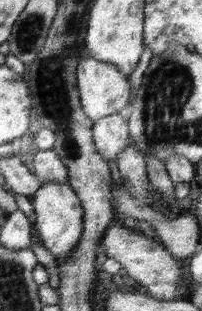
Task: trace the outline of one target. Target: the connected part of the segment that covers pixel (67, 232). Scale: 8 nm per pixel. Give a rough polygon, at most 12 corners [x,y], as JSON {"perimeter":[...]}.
{"perimeter":[[69,183],[33,195],[40,241],[60,263],[77,249],[85,210]]}

